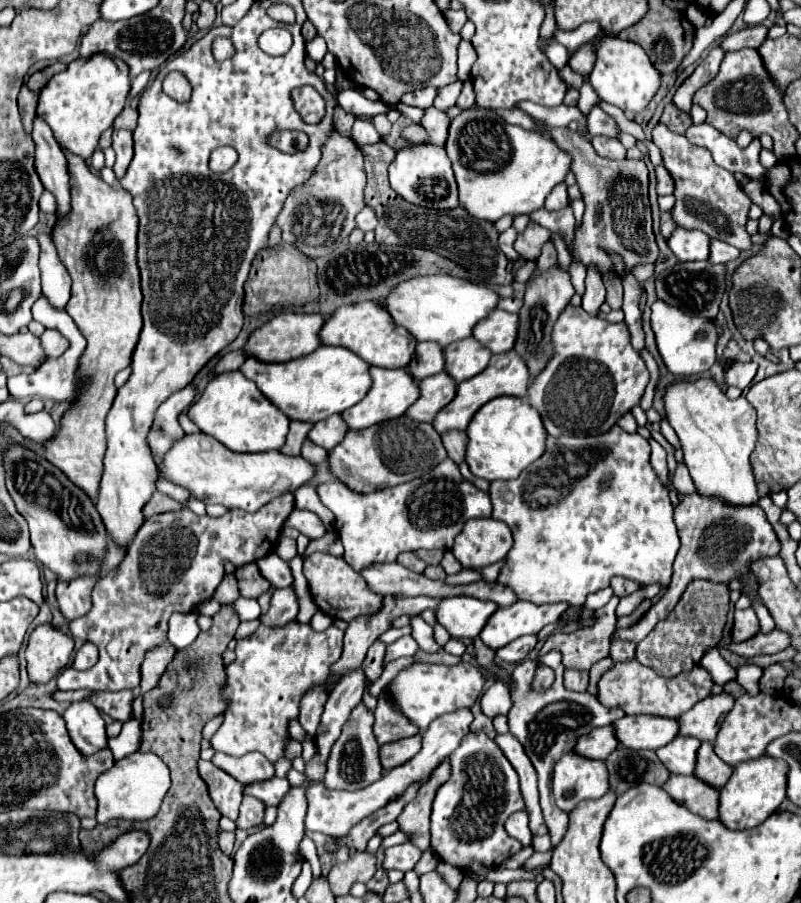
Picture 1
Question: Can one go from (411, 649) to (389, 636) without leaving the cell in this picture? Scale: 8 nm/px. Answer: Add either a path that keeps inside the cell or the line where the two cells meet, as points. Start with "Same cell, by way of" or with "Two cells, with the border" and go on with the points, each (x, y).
Two cells, with the border (387, 645), (394, 643), (395, 641), (397, 641), (397, 639), (400, 639), (405, 635), (412, 634)

